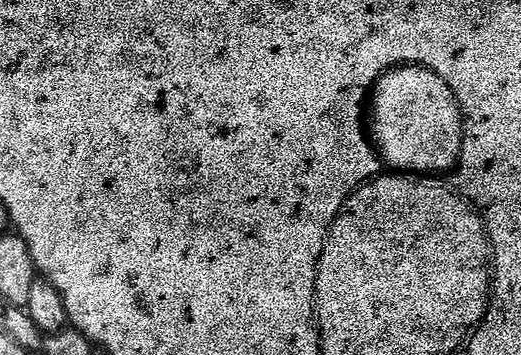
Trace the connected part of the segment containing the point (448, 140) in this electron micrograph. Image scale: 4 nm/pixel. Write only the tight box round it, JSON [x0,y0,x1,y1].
[368,65,462,175]

